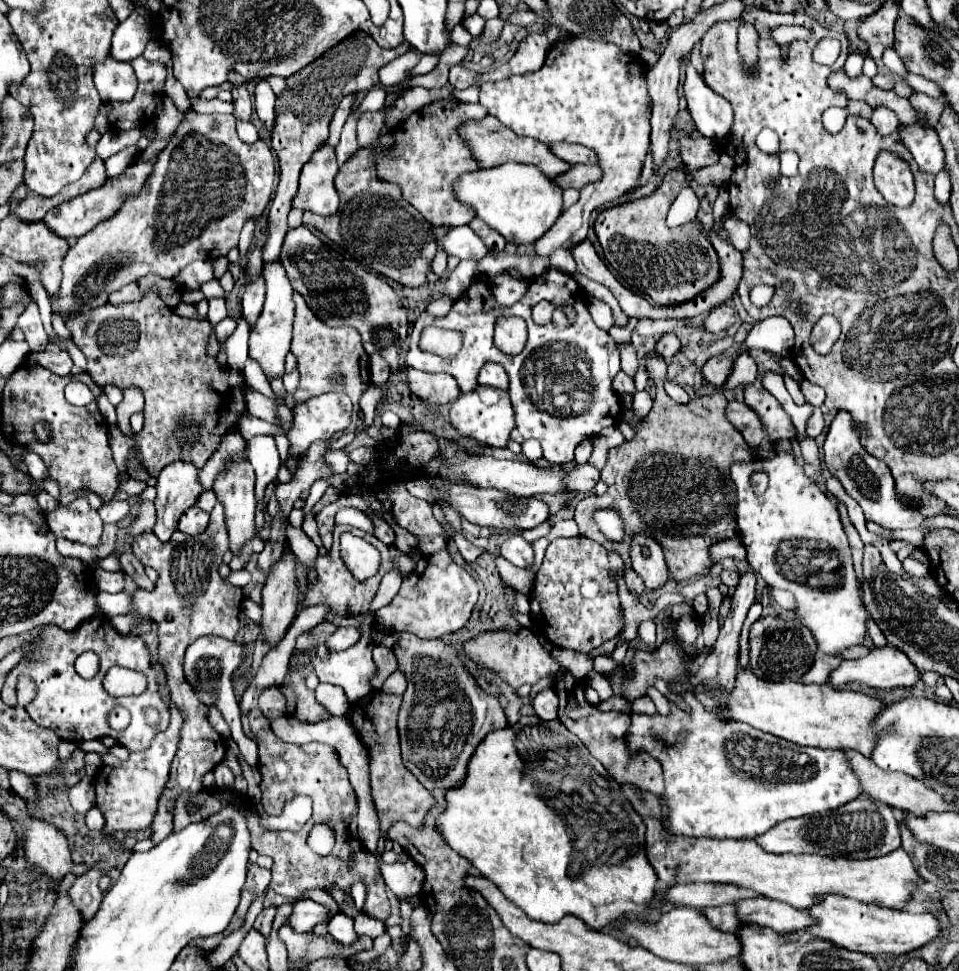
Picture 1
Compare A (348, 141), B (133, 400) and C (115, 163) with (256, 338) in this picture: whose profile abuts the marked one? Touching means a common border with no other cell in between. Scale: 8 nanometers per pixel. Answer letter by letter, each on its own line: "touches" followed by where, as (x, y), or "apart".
A: apart
B: apart
C: apart

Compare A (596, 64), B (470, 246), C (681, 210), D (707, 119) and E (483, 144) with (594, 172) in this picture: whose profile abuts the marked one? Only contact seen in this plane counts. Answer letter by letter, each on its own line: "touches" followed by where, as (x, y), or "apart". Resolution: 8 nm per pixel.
A: touches (594, 180)
B: apart
C: apart
D: apart
E: touches (562, 172)

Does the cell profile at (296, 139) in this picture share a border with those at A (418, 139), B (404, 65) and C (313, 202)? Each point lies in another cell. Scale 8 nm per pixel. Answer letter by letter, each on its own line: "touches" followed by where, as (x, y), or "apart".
A: apart
B: touches (388, 63)
C: touches (300, 174)

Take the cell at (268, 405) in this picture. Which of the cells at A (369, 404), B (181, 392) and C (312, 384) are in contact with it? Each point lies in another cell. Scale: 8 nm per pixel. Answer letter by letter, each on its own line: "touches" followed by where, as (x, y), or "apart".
A: apart
B: touches (243, 396)
C: apart

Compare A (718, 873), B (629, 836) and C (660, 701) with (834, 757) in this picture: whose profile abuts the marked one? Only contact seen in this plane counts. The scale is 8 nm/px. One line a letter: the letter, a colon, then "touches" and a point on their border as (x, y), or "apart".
A: touches (695, 836)
B: touches (629, 803)
C: touches (669, 708)

